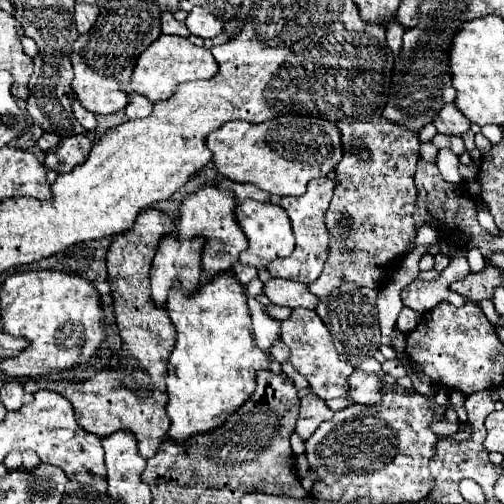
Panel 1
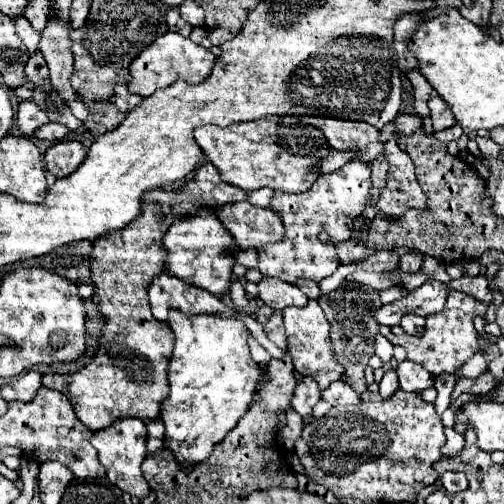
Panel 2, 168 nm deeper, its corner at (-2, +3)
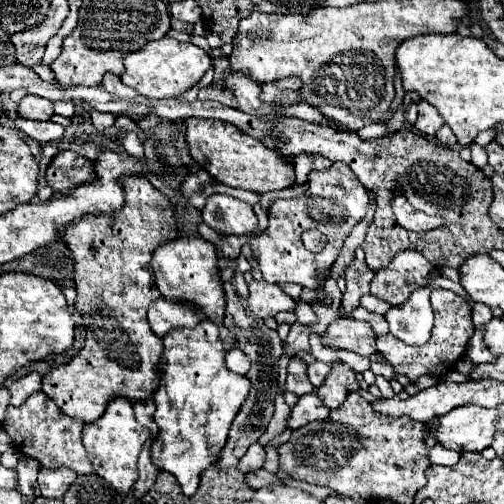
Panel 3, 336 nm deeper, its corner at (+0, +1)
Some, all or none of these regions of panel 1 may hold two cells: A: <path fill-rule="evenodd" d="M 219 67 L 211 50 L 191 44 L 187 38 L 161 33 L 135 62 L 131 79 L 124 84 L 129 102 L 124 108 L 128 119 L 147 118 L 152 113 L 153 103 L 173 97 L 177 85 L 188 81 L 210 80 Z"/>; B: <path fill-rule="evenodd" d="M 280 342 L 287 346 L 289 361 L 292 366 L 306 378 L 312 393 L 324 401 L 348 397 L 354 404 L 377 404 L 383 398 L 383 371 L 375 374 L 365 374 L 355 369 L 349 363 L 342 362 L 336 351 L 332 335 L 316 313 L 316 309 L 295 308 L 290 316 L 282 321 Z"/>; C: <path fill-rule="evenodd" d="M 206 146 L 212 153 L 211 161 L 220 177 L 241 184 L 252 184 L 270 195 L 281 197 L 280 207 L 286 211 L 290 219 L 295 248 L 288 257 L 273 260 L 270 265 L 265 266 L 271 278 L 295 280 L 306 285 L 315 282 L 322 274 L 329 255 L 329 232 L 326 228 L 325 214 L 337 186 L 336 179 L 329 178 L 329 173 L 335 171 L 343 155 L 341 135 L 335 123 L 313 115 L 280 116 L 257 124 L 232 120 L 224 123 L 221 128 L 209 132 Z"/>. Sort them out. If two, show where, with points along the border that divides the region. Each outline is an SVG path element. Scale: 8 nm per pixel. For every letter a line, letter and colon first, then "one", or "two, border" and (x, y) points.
A: two, border (129, 95), (132, 92), (139, 93), (152, 103)
B: two, border (355, 369), (346, 379), (348, 386), (347, 396)
C: two, border (328, 177), (314, 178), (306, 186), (306, 190), (302, 195), (284, 195), (281, 197)

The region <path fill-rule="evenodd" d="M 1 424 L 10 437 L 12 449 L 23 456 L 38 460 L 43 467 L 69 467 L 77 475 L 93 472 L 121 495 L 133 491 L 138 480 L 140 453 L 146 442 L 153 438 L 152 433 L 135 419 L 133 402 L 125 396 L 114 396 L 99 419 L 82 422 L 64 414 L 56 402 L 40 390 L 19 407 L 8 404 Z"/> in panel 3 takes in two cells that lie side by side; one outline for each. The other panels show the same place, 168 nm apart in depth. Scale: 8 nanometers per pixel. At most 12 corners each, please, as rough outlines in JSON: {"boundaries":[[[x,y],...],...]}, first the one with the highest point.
{"boundaries":[[[42,390],[1,424],[12,449],[41,466],[93,472],[84,422]],[[114,396],[84,422],[93,473],[121,495],[133,491],[152,433],[133,402]]]}

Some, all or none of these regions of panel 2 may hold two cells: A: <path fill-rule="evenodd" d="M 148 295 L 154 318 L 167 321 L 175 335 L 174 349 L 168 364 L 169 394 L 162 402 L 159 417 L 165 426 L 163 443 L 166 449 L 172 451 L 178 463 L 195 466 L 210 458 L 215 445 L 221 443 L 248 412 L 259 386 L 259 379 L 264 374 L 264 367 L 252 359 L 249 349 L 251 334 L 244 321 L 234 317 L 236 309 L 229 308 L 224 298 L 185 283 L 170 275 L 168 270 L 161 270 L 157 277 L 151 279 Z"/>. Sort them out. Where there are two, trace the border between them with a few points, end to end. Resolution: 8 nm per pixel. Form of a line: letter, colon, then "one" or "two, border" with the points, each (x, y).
A: two, border (233, 315), (219, 313), (185, 314), (178, 308), (172, 308), (167, 314), (167, 320)

